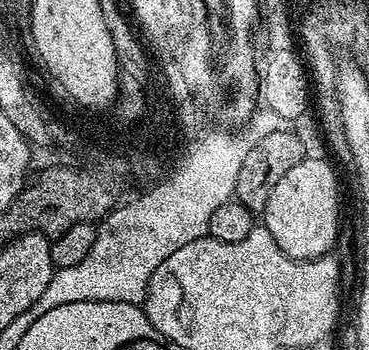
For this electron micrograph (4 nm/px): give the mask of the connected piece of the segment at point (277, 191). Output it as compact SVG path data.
M303 157L302 162L296 164L296 168L288 168L280 184L272 188L272 196L268 196L268 204L261 211L260 218L272 240L276 240L276 244L280 244L288 256L301 262L307 262L310 258L327 257L338 238L338 178L334 175L333 168L322 158Z

